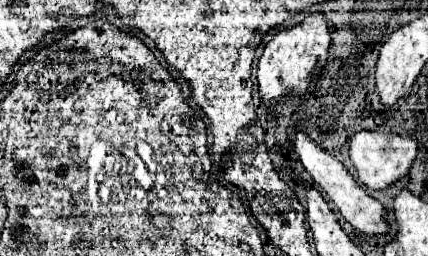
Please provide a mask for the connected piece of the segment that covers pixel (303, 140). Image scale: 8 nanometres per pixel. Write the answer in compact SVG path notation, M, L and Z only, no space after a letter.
M303 130L297 132L295 138L295 152L299 156L299 160L303 162L305 170L311 174L311 178L323 188L323 192L327 194L327 198L337 206L337 210L341 212L341 216L357 230L361 230L367 236L373 234L385 234L389 230L387 222L385 222L385 208L379 200L375 200L373 196L369 196L355 180L353 176L347 172L347 168L333 156L329 154L325 148L321 148L313 138L309 138Z

